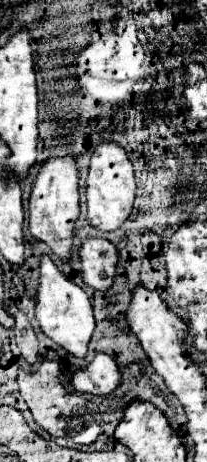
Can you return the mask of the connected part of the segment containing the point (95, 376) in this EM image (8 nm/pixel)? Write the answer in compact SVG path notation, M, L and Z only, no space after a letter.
M99 353L93 361L71 373L69 383L79 393L93 393L93 395L109 395L121 381L121 373L113 357Z

